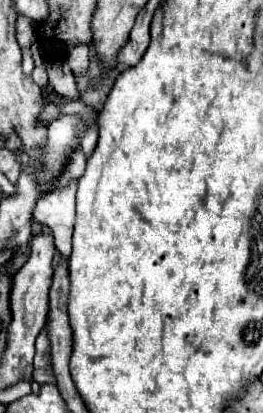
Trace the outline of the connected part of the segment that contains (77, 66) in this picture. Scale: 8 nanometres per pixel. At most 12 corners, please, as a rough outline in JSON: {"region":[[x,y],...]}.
{"region":[[86,45],[68,49],[66,61],[74,75],[86,75],[90,65]]}

